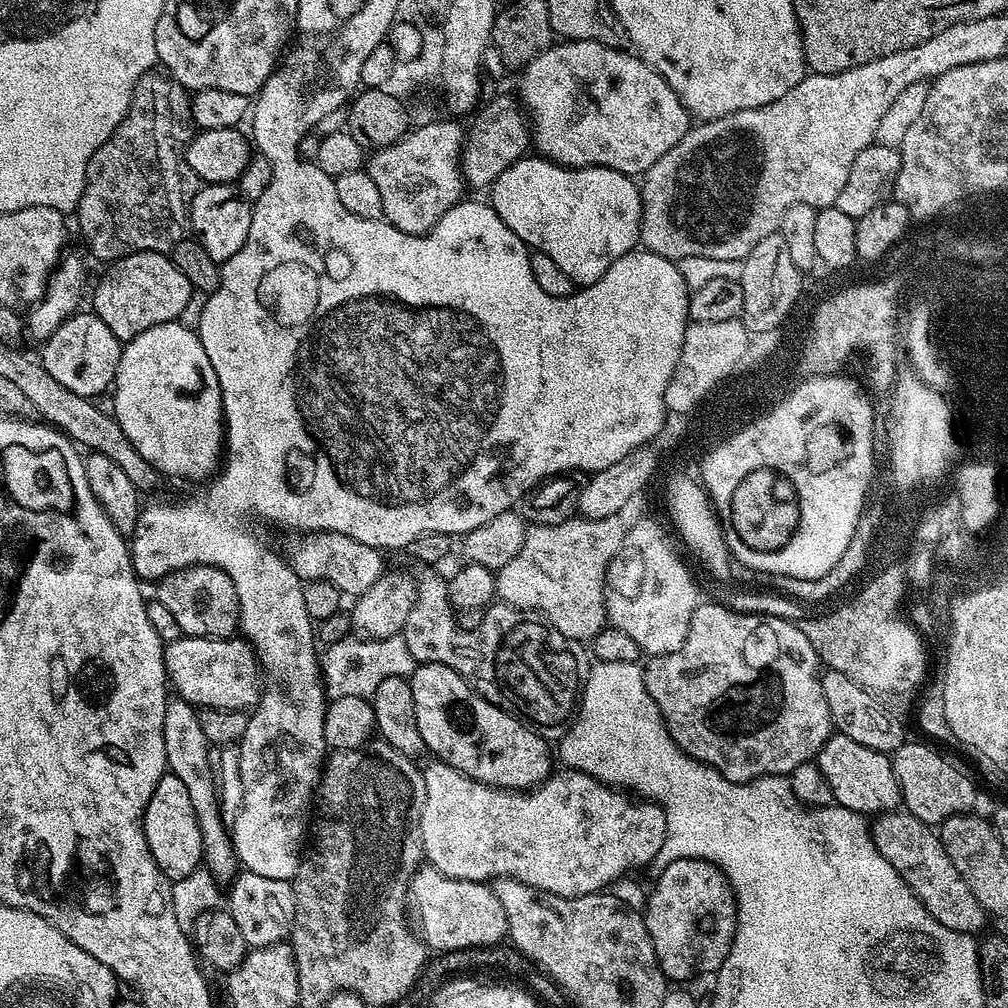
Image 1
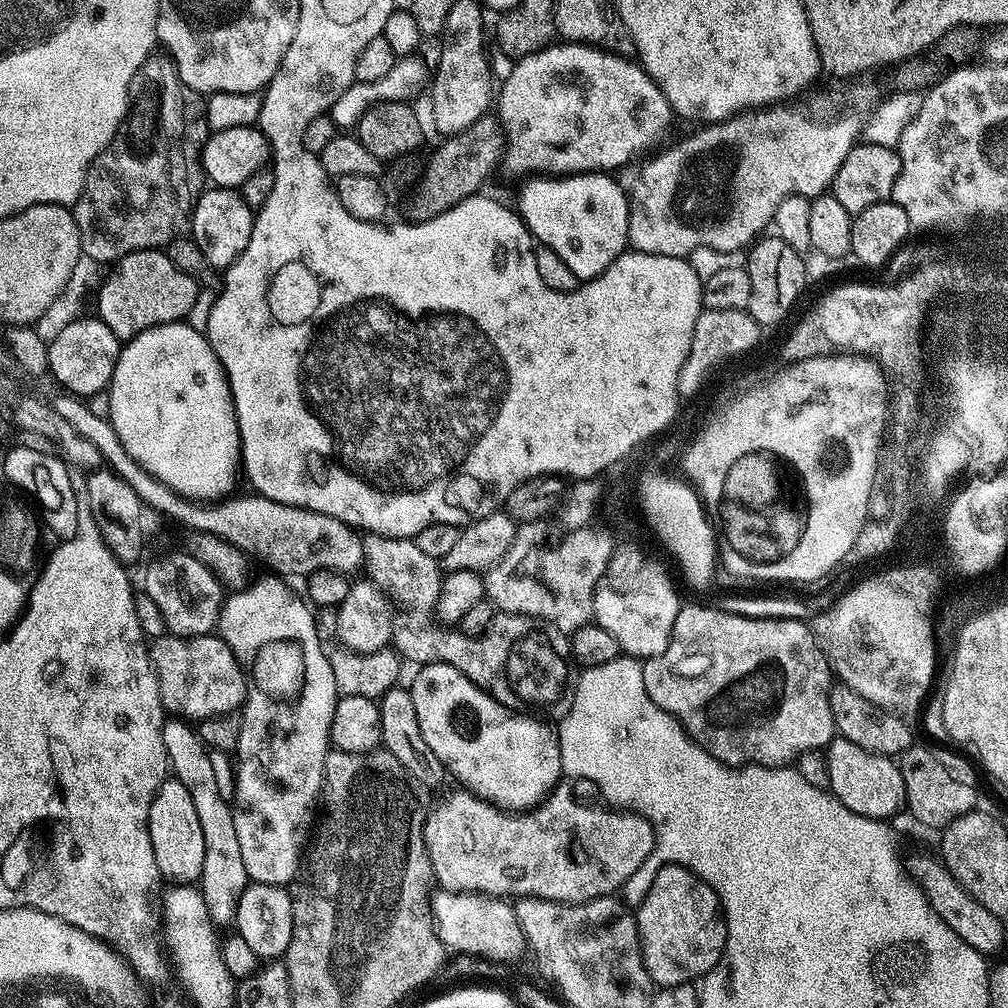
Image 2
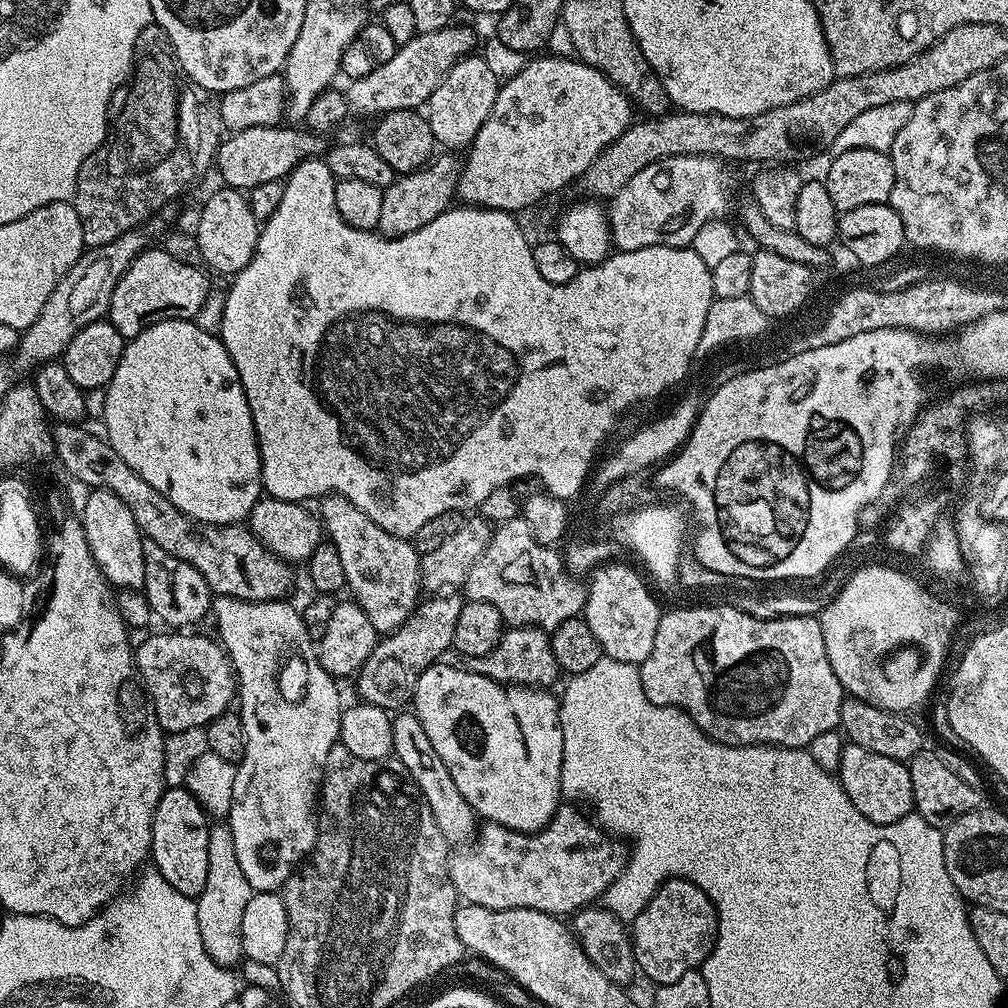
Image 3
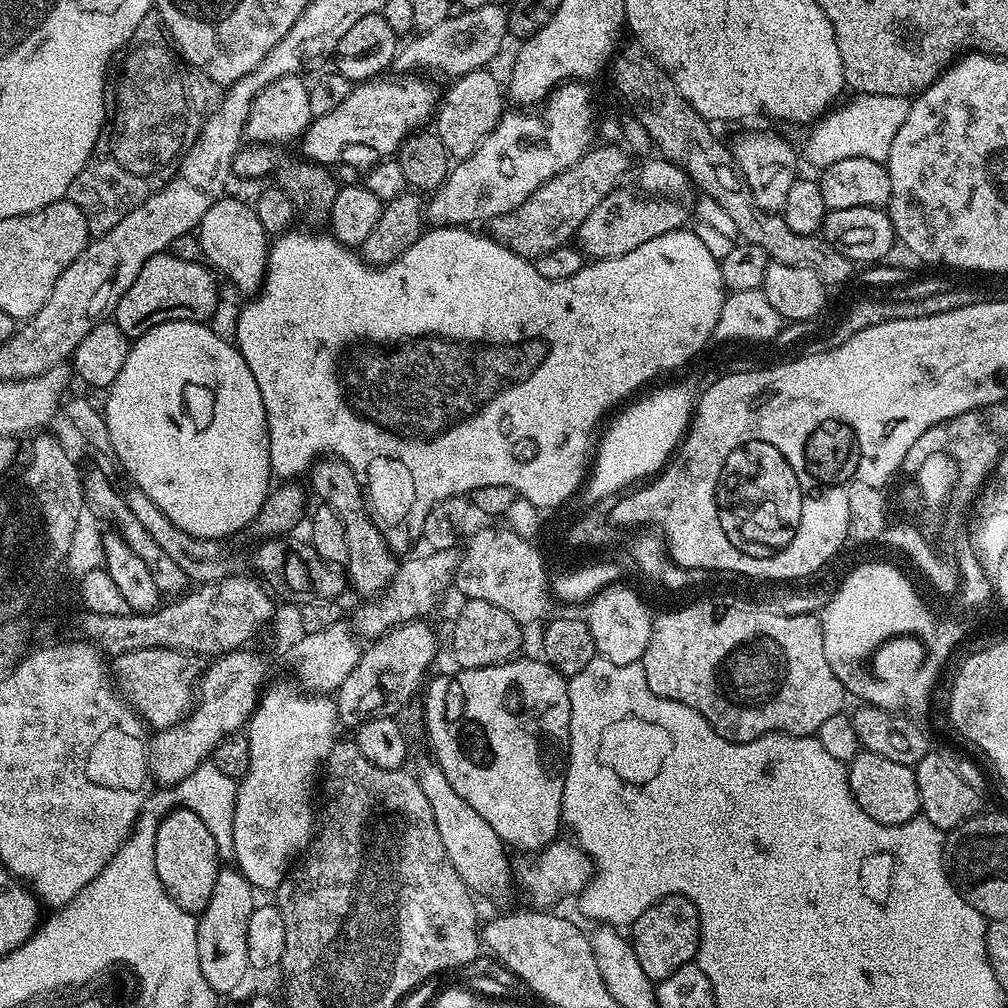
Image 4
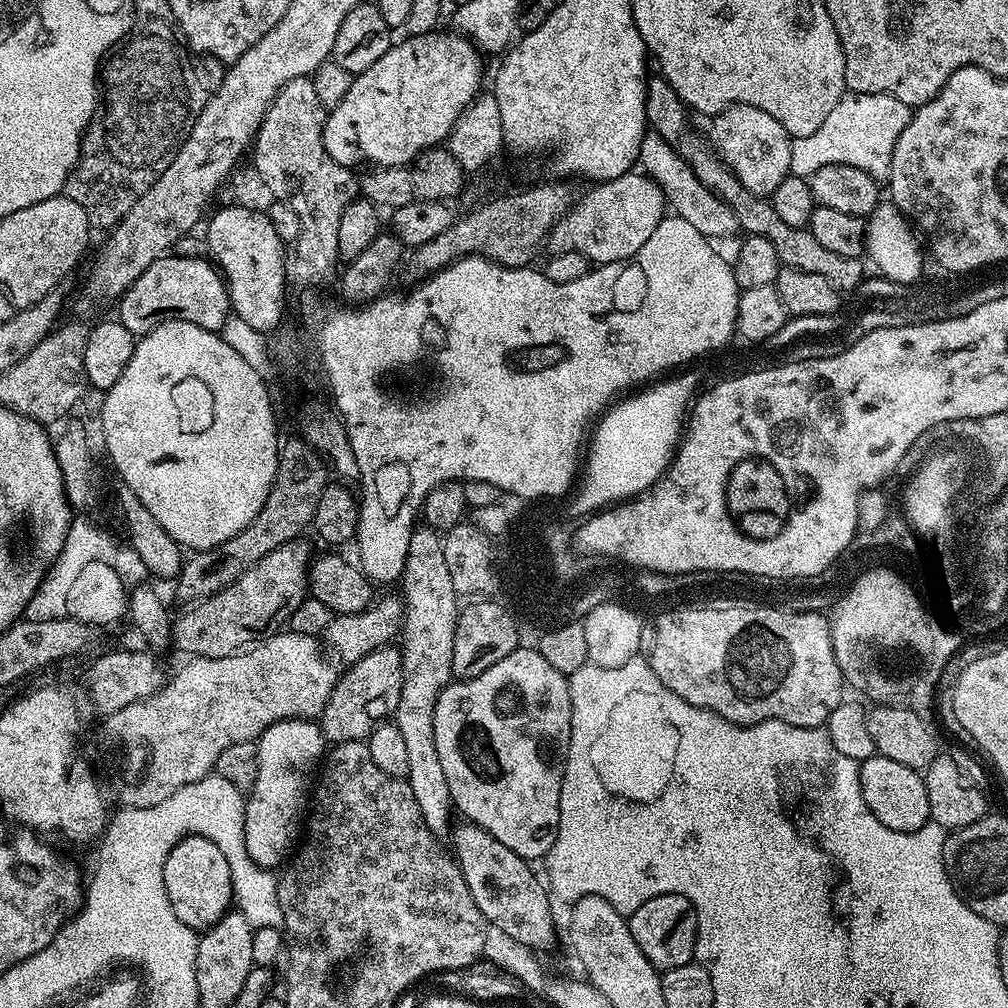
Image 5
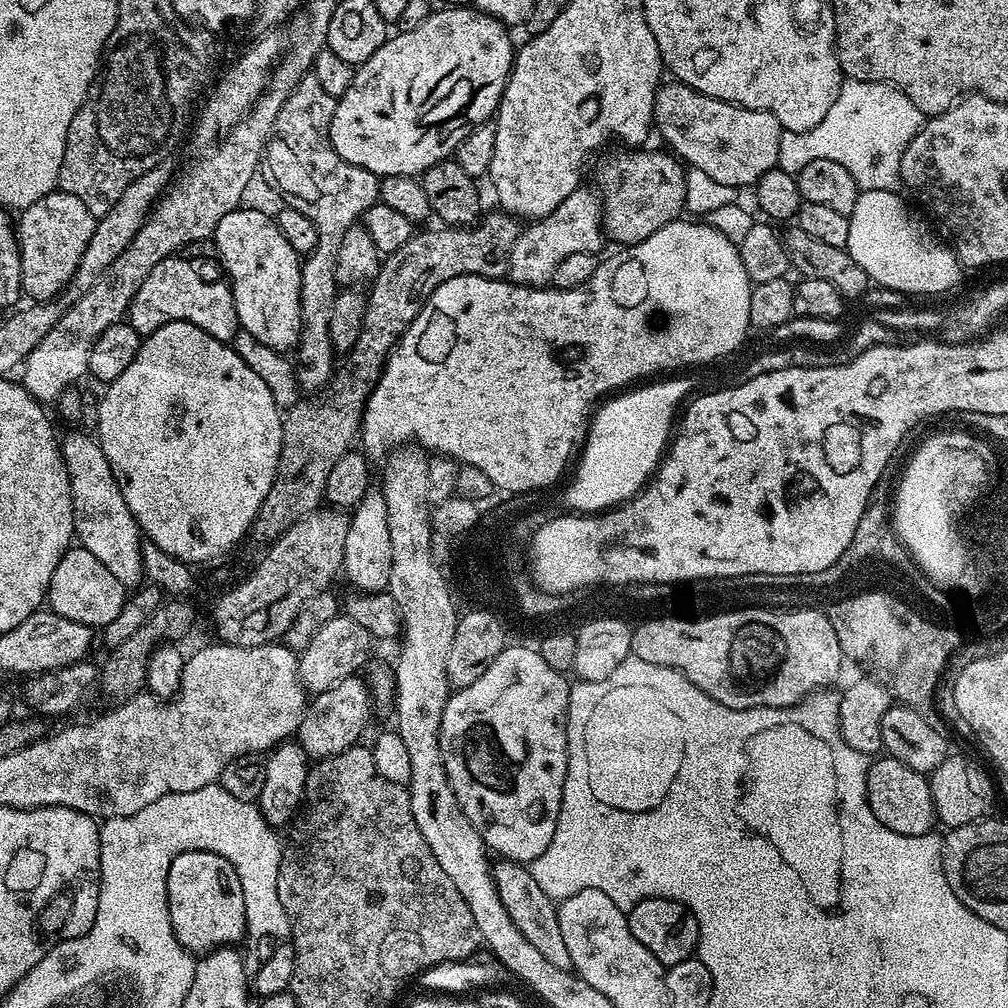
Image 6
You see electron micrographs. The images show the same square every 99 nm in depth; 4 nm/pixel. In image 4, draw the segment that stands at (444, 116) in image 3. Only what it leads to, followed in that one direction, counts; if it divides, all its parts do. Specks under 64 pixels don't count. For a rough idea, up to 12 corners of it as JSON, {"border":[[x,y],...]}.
{"border":[[488,68],[443,89],[434,131],[465,160],[506,111],[502,80]]}

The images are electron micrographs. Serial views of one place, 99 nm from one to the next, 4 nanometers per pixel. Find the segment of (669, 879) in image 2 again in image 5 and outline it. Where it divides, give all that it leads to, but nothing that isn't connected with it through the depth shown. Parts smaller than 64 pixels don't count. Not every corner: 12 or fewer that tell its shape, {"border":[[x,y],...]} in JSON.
{"border":[[682,894],[627,917],[638,950],[661,973],[693,963],[696,911]]}

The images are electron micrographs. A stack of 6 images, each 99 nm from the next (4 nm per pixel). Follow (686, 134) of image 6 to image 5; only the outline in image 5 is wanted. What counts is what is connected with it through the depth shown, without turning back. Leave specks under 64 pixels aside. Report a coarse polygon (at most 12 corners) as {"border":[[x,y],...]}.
{"border":[[731,104],[703,135],[750,190],[790,174],[793,137],[766,110]]}

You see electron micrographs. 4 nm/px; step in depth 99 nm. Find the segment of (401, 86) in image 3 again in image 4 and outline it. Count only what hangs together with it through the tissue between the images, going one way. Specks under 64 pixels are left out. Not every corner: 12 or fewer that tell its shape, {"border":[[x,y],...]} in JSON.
{"border":[[499,3],[460,10],[397,51],[400,74],[488,68],[508,35]]}

